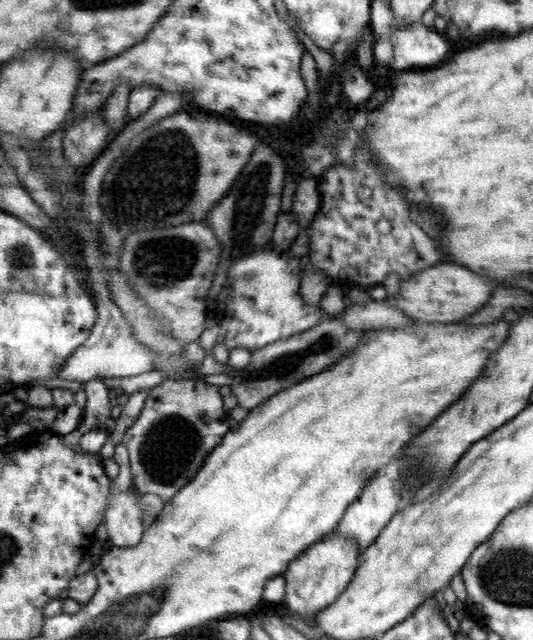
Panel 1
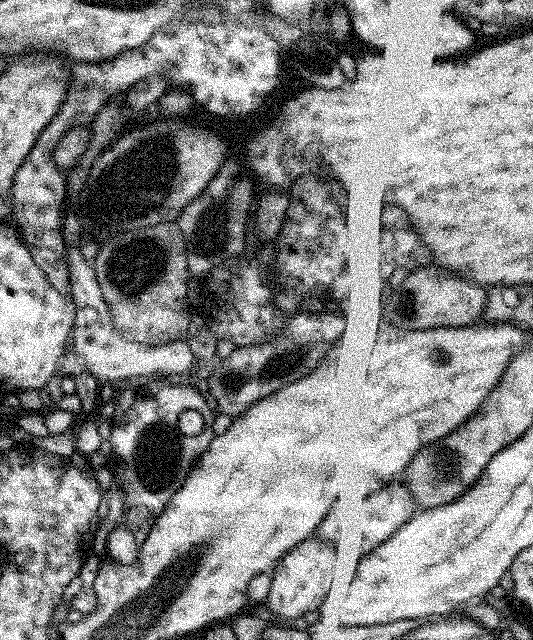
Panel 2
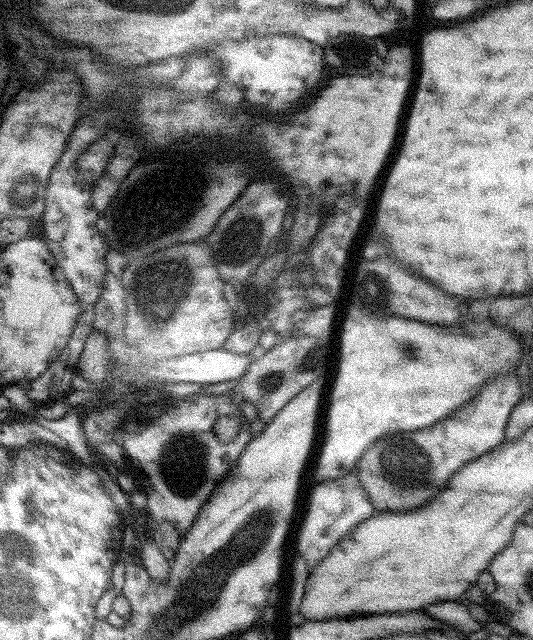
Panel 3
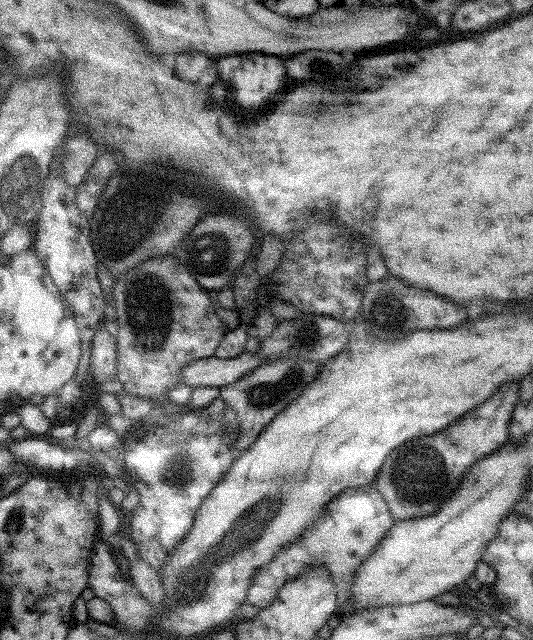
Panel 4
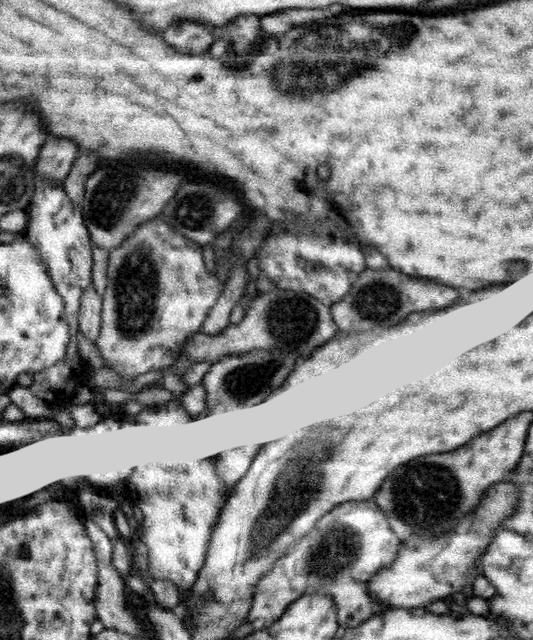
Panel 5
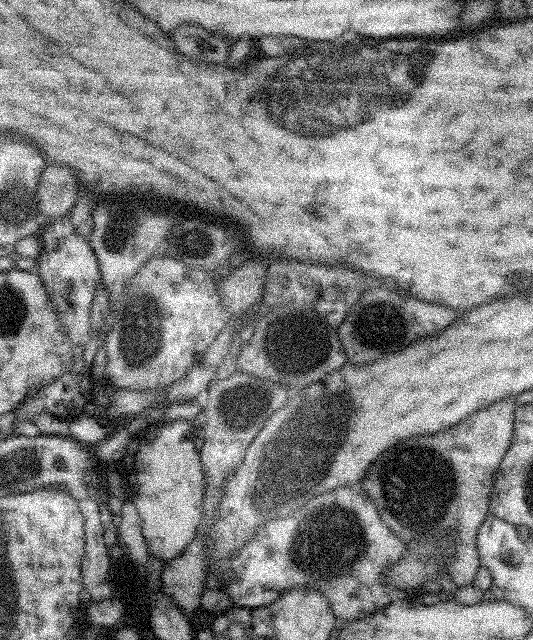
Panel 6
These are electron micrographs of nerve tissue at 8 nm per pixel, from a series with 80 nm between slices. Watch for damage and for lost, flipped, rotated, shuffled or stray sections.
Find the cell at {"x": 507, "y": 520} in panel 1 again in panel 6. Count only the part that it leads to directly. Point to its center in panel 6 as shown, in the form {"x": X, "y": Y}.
{"x": 525, "y": 573}

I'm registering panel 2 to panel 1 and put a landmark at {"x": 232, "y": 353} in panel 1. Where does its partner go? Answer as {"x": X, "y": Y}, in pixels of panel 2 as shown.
{"x": 215, "y": 353}

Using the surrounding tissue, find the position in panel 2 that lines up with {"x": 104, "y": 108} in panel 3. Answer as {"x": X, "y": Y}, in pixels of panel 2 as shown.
{"x": 77, "y": 104}

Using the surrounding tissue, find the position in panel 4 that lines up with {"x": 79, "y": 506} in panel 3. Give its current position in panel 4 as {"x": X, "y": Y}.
{"x": 63, "y": 515}

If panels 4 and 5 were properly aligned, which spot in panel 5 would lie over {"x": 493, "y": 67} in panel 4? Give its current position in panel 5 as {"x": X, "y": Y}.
{"x": 483, "y": 46}

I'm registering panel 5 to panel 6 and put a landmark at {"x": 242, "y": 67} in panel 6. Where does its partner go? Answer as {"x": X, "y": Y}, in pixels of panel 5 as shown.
{"x": 234, "y": 45}

